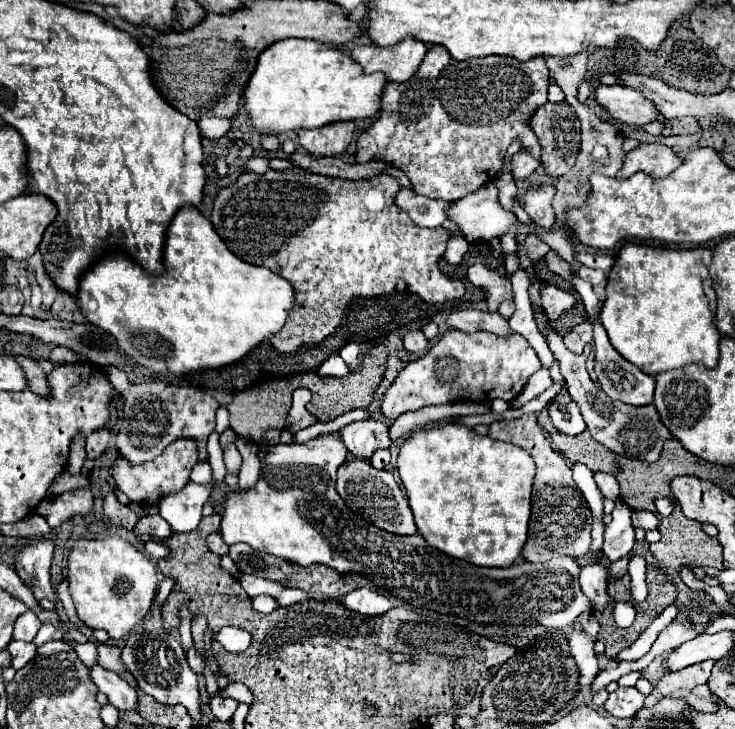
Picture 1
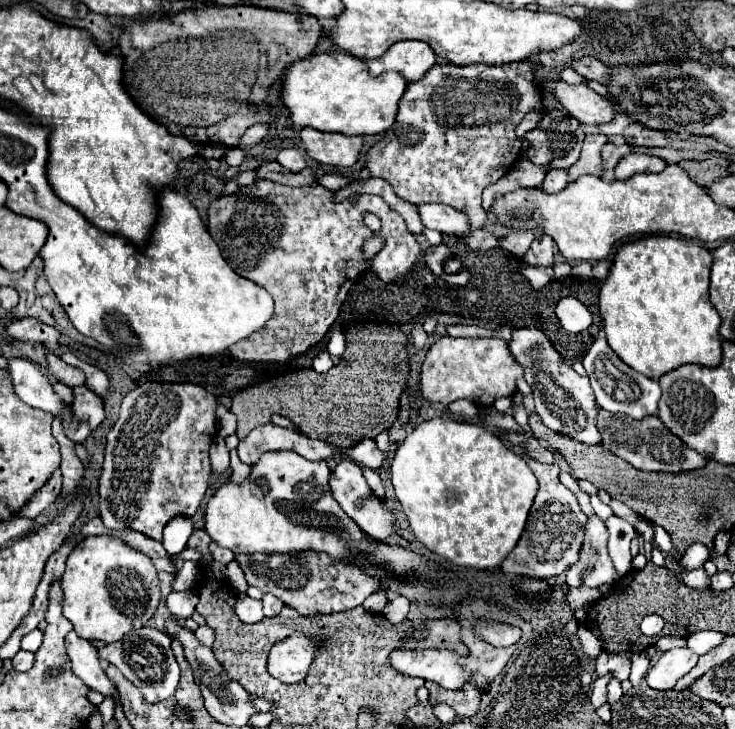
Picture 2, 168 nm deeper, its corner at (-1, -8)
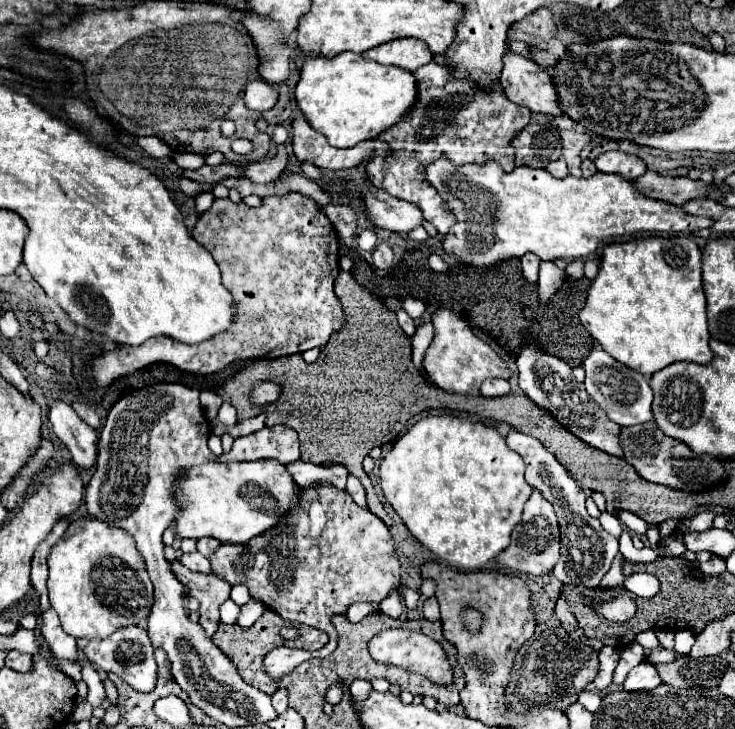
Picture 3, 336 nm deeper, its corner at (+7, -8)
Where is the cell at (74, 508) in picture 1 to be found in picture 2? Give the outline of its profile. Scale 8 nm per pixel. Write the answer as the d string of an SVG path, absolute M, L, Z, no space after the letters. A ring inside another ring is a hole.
M53 420L53 436L61 446L61 472L63 472L63 494L75 490L83 480L83 464L75 454L75 444L65 436L61 420Z

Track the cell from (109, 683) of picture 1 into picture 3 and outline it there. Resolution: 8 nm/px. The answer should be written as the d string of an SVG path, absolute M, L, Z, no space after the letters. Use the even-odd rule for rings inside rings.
M47 610L47 612L43 614L41 634L45 636L49 648L53 650L53 654L55 654L57 658L67 660L67 662L77 662L77 660L79 660L79 650L77 650L75 638L71 638L71 636L63 630L63 626L61 626L55 610Z

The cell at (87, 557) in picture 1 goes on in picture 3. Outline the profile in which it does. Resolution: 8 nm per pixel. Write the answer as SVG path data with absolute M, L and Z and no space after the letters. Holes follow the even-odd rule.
M83 518L71 522L69 530L65 532L63 540L59 540L49 558L49 600L53 610L59 614L59 620L63 624L63 630L75 638L107 638L115 630L141 624L147 620L151 606L153 606L153 586L145 572L145 562L141 554L135 550L135 542L131 542L129 534L123 534L123 530L109 530L105 522L99 522L95 518Z

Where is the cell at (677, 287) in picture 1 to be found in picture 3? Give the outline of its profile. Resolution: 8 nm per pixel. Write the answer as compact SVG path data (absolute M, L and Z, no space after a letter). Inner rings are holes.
M669 236L669 238L639 238L631 242L621 244L607 244L603 250L603 262L599 266L599 274L591 282L587 302L579 314L581 324L589 330L589 334L617 360L625 366L631 366L633 370L639 370L645 378L649 378L653 372L665 368L667 364L673 364L677 360L691 360L697 364L709 364L713 358L713 352L709 348L709 330L707 330L707 314L705 314L705 294L703 294L703 282L701 282L701 250L689 236Z

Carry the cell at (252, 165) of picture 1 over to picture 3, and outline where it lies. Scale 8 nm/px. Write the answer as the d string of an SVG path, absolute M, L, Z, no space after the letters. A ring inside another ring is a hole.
M211 191L202 192L195 198L195 204L199 215L205 213L212 206L214 196Z

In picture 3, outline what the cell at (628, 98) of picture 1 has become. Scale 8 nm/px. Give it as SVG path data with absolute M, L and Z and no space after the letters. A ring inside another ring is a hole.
M515 52L503 56L503 90L511 102L527 106L531 112L563 114L551 76Z

